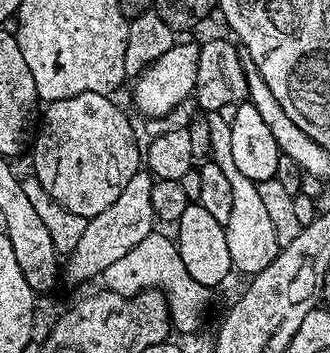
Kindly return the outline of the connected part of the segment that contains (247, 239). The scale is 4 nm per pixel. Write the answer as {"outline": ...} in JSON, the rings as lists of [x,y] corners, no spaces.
{"outline":[[[217,113],[207,116],[208,135],[212,138],[211,158],[218,165],[222,165],[222,173],[226,173],[230,181],[230,189],[234,189],[234,210],[230,213],[230,221],[225,226],[227,248],[230,249],[230,261],[233,268],[241,271],[245,277],[257,275],[280,252],[281,247],[276,243],[274,225],[266,211],[265,202],[259,197],[257,183],[250,181],[238,169],[234,162],[234,153],[230,153],[230,129],[232,125],[222,121]]]}

